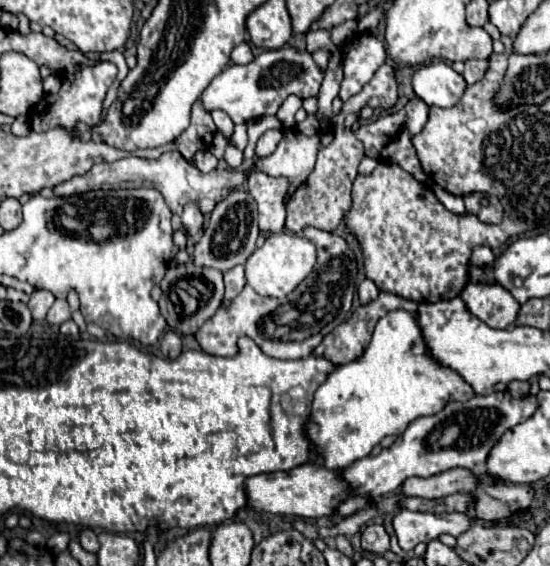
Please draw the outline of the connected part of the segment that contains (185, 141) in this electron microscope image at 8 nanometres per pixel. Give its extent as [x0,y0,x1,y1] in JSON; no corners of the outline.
[144,101,216,159]

